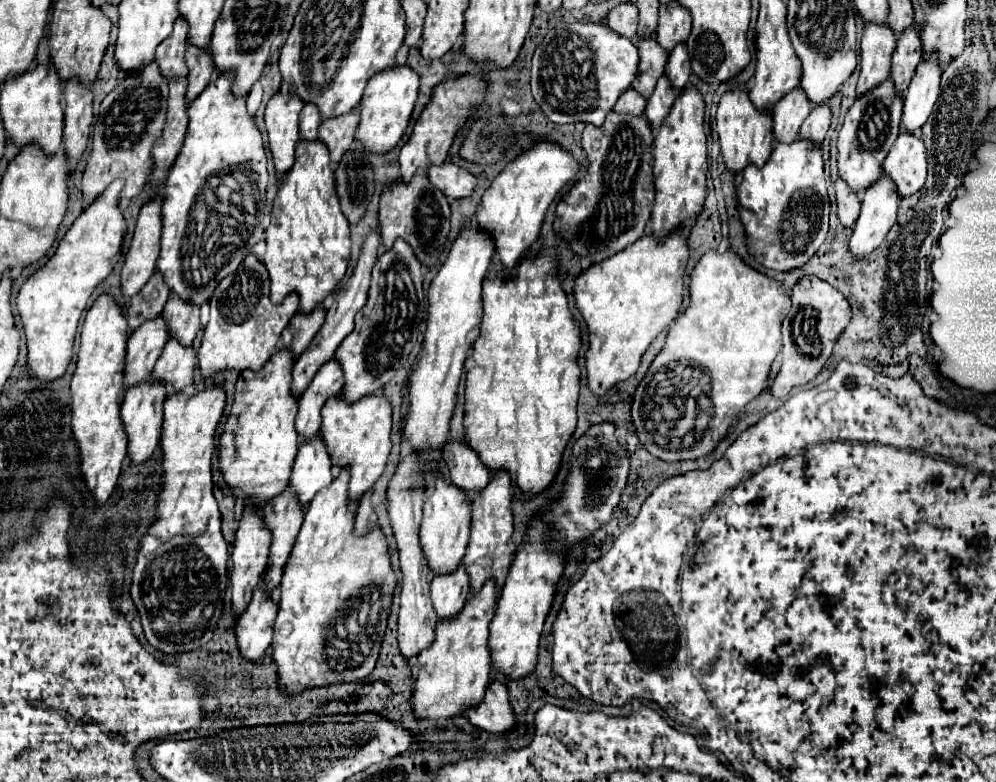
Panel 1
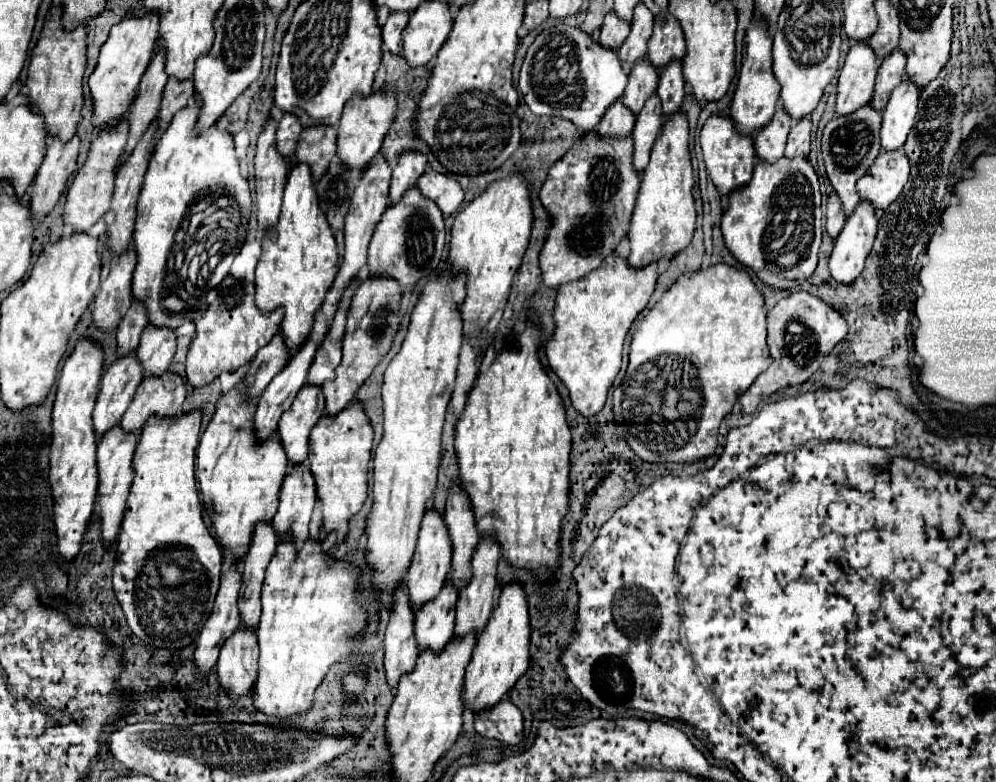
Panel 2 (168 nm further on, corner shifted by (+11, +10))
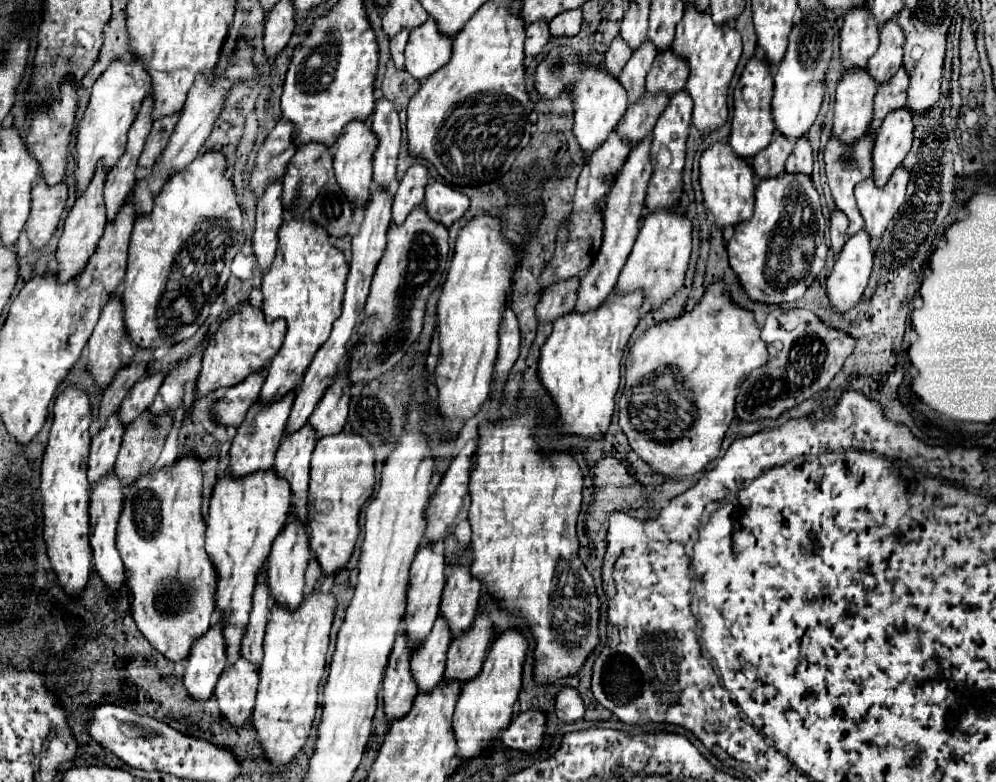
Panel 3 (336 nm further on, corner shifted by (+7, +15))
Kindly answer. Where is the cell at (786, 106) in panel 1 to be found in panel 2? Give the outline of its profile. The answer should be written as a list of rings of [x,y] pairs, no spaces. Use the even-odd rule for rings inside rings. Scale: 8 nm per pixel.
[[[779,107],[775,117],[771,119],[771,123],[767,127],[763,127],[761,133],[757,133],[757,137],[755,137],[755,153],[757,153],[759,161],[773,163],[783,157],[785,141],[787,141],[791,125],[793,125],[793,119],[787,117],[787,113]]]

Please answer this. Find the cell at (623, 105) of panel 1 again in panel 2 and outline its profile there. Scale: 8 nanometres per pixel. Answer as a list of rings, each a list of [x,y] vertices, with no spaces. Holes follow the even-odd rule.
[[[617,101],[607,109],[605,117],[601,119],[595,131],[601,137],[629,137],[633,125],[635,125],[635,115],[629,109],[625,109],[621,101]]]

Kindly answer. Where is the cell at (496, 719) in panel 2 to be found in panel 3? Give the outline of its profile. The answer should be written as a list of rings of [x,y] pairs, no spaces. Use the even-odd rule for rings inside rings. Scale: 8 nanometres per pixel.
[[[537,710],[519,712],[511,722],[509,728],[501,730],[501,742],[515,750],[533,752],[541,746],[545,734],[545,714]]]

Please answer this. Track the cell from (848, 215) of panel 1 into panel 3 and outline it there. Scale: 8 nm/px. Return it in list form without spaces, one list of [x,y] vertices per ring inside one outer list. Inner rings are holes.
[[[835,210],[833,214],[831,214],[831,246],[833,246],[833,250],[835,250],[835,254],[843,248],[843,244],[847,242],[847,226],[849,226],[849,222],[847,222],[847,216],[843,216],[843,212],[841,210]]]

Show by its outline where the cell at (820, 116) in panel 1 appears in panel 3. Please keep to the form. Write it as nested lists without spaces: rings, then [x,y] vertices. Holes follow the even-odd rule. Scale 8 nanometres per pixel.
[[[801,136],[795,140],[795,148],[791,152],[791,156],[787,158],[787,172],[803,172],[803,174],[811,174],[813,168],[813,150],[809,144],[807,136]]]

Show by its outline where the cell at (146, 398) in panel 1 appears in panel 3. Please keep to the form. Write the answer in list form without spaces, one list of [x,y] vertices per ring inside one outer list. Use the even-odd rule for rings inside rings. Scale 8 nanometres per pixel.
[[[111,470],[109,474],[105,474],[91,490],[91,506],[89,506],[89,514],[91,514],[91,548],[93,548],[93,568],[99,572],[99,576],[105,580],[105,584],[111,590],[119,590],[123,580],[125,580],[125,572],[123,572],[123,562],[119,556],[119,550],[115,546],[115,530],[117,530],[117,522],[119,522],[119,514],[121,514],[121,506],[123,506],[123,484],[117,478],[115,470]]]

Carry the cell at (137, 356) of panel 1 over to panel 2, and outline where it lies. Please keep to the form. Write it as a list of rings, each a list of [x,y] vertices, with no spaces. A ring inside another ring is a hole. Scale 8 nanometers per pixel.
[[[135,353],[117,359],[101,379],[101,393],[93,411],[93,429],[101,439],[119,423],[137,385],[141,383],[141,365]]]

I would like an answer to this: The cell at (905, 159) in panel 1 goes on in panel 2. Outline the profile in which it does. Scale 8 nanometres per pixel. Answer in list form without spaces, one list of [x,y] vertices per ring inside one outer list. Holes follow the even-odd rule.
[[[891,151],[891,153],[879,153],[875,163],[869,167],[869,171],[857,181],[857,193],[863,201],[869,201],[875,211],[885,211],[903,191],[907,179],[909,179],[909,159],[903,151]]]

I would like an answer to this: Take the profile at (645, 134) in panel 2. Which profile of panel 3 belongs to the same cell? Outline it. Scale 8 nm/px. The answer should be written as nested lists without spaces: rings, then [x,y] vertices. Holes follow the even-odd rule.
[[[649,132],[639,144],[635,144],[617,176],[617,182],[607,198],[607,208],[605,208],[605,238],[603,238],[603,246],[597,254],[597,258],[593,260],[593,264],[587,268],[587,272],[581,278],[581,288],[579,288],[579,302],[577,302],[577,310],[583,312],[587,308],[597,308],[597,304],[601,304],[611,290],[617,284],[619,272],[623,268],[623,264],[627,262],[627,256],[633,248],[633,242],[637,238],[639,232],[639,224],[643,218],[643,210],[645,210],[645,194],[647,194],[647,184],[649,184],[649,176],[653,172],[651,168],[651,142],[653,142],[653,132]]]

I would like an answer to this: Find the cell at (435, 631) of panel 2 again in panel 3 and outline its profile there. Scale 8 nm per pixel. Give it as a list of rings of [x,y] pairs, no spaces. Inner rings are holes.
[[[439,616],[429,636],[417,646],[411,656],[411,672],[417,680],[419,692],[429,692],[443,680],[447,650],[451,644],[451,632],[445,616]]]

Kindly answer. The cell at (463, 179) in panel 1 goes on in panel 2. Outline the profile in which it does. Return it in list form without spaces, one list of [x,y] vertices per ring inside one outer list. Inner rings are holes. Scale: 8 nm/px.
[[[425,173],[425,175],[419,177],[417,187],[423,193],[423,197],[429,197],[441,209],[443,217],[453,215],[463,203],[461,185],[449,175]]]

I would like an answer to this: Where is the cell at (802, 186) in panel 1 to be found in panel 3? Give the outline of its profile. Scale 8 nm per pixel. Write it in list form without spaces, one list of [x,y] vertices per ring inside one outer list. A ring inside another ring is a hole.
[[[781,172],[779,176],[763,178],[755,190],[753,218],[737,224],[727,252],[731,268],[753,300],[783,304],[801,298],[823,270],[827,254],[825,218],[811,176]]]

